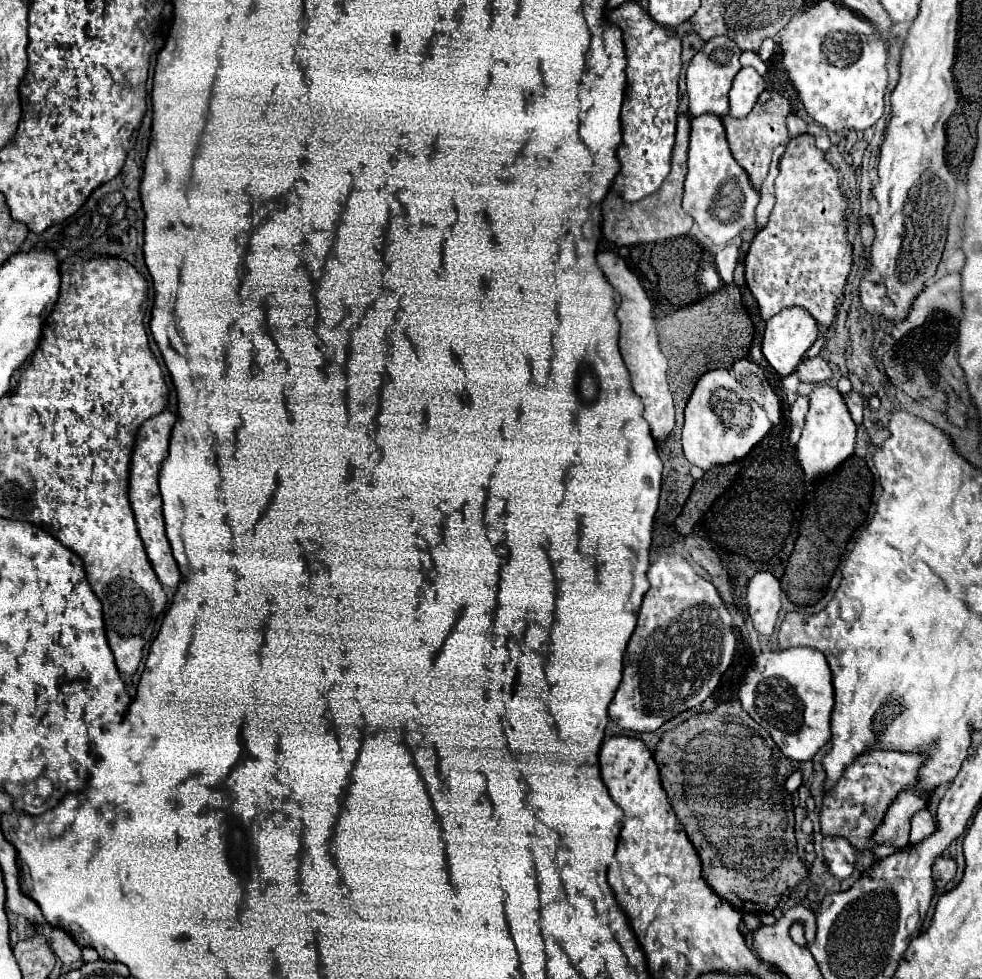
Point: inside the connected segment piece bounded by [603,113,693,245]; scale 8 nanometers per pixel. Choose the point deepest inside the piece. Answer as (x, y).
(660, 216)

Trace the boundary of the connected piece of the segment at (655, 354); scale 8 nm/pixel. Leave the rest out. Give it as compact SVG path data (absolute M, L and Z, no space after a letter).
M603 251L597 255L597 263L603 269L607 281L619 291L621 295L621 307L617 309L617 319L621 323L621 333L619 333L619 349L625 359L625 365L631 373L633 381L633 391L643 399L645 411L643 417L651 427L651 435L657 443L663 443L669 439L673 427L675 427L675 407L673 407L673 397L667 387L667 357L659 349L657 343L656 319L653 315L653 304L649 301L645 289L641 287L639 279L627 269L625 261L611 253Z

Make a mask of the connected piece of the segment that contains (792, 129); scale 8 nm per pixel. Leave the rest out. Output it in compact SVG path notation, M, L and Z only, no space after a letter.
M790 113L787 116L786 125L789 132L789 140L807 132L807 123L794 113Z

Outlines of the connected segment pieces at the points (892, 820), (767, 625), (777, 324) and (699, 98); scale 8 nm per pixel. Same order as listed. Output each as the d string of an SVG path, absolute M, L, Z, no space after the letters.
M917 789L905 791L897 797L897 803L889 807L885 823L875 831L875 841L879 845L905 847L909 843L909 821L911 817L925 807L925 799L917 795Z
M757 573L747 587L747 611L761 635L771 635L781 609L781 585L773 573Z
M787 307L785 311L777 313L773 319L767 321L767 327L763 333L763 355L767 357L767 361L779 375L783 375L783 377L791 375L791 373L795 373L797 365L801 363L805 351L815 343L817 333L819 333L819 327L817 327L817 323L813 323L813 317L807 315L805 309Z
M713 37L705 43L705 47L693 57L689 69L687 69L687 93L689 93L689 113L693 117L703 115L703 113L713 113L713 115L727 115L729 113L729 99L727 93L731 89L731 83L735 75L741 69L739 63L741 49L737 47L735 41L729 37Z

